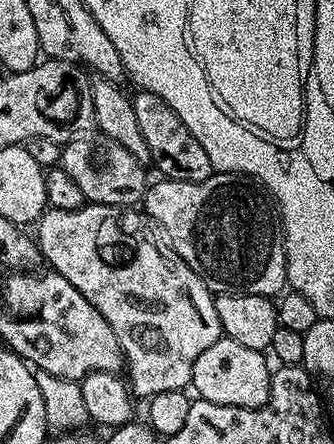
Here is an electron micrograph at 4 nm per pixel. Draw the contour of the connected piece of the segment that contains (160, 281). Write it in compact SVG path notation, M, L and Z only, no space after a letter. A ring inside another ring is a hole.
M87 202L84 206L75 210L49 208L41 215L40 220L35 225L36 244L41 249L44 263L52 271L58 272L63 278L67 278L67 282L71 282L71 286L75 286L75 290L79 290L79 294L83 294L83 298L87 298L87 302L91 302L91 306L95 306L95 310L99 310L99 314L103 314L103 318L107 318L111 330L115 330L115 338L119 342L121 352L125 355L125 368L127 373L129 372L127 380L131 385L131 392L134 397L148 398L159 394L163 390L188 389L193 382L195 358L199 358L199 354L203 354L203 350L207 350L207 346L211 346L216 340L222 339L223 336L219 314L215 314L214 293L210 292L203 282L203 278L199 278L199 274L195 270L191 270L191 266L187 266L187 262L183 262L183 258L179 258L177 251L163 239L161 227L144 210L138 210L133 206L125 206L125 226L123 224L119 226L117 207L118 205L115 204L90 204ZM117 242L123 242L125 246L123 248L111 248Z

